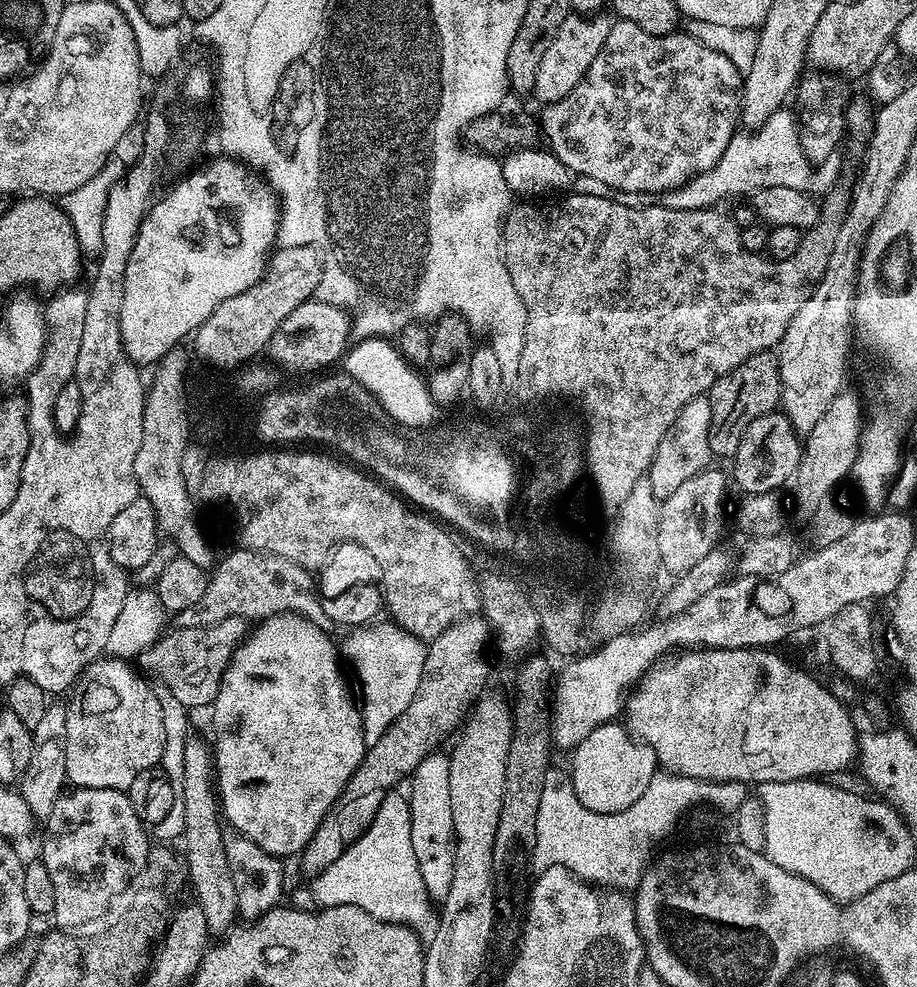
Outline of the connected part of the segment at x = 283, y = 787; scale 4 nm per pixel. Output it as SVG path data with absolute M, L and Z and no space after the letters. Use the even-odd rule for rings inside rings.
M278 612L274 616L266 616L249 631L248 637L234 650L230 662L224 671L224 677L220 683L220 689L216 699L210 705L212 712L212 724L216 727L216 744L214 740L214 784L218 789L218 808L223 819L228 820L233 833L245 836L250 842L254 842L263 852L269 856L285 858L295 857L304 851L306 842L314 838L314 830L322 822L322 818L334 806L340 793L348 784L348 779L354 774L356 767L362 762L366 751L364 742L364 724L360 721L360 709L354 699L354 692L348 689L348 680L340 669L342 656L332 645L329 633L319 628L314 622L310 622L307 616L299 616L297 612Z

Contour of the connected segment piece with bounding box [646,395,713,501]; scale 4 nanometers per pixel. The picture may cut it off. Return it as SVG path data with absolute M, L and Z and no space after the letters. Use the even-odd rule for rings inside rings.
M707 395L690 398L690 402L682 406L682 410L674 418L672 425L662 434L652 458L652 464L646 473L648 485L657 501L665 500L667 496L674 494L674 490L678 490L678 486L682 486L682 482L686 482L686 478L692 478L694 474L703 472L709 467L713 459L708 441L711 421L712 415Z

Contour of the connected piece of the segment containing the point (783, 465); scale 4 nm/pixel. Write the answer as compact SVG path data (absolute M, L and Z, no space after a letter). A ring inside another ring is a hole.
M777 410L754 418L740 433L738 448L730 457L730 476L735 487L737 484L741 493L750 496L783 489L792 479L792 469L798 466L801 447L801 439L793 432L792 424L784 417L783 411Z

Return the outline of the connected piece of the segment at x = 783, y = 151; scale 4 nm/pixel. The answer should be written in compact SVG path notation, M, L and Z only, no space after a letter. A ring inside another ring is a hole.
M786 108L775 111L753 132L738 130L710 170L692 176L678 188L653 192L654 205L668 209L702 209L717 205L720 198L738 194L748 196L758 189L777 186L804 192L804 162L807 158L800 149L797 115L788 111Z

